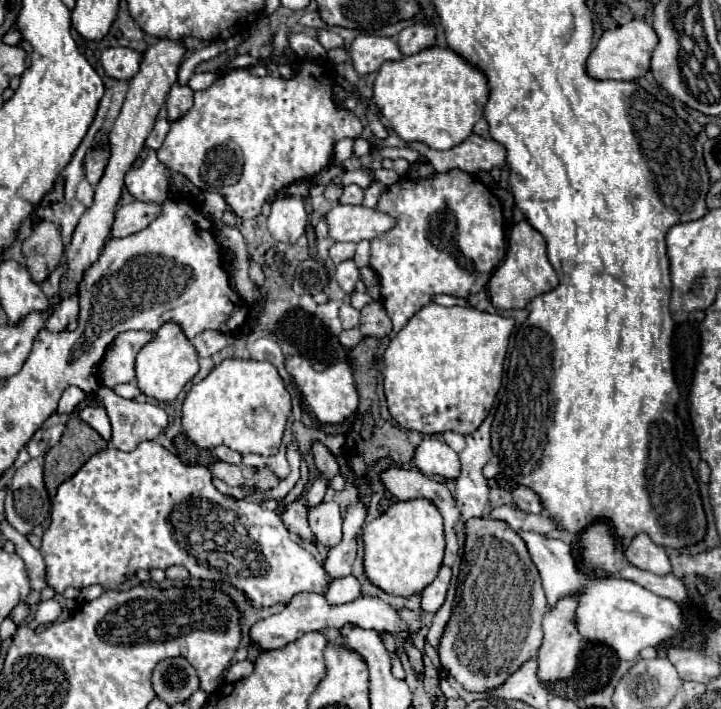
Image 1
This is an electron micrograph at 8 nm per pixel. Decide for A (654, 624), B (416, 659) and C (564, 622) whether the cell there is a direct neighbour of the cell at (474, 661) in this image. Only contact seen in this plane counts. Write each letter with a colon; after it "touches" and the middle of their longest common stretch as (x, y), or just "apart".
A: touches (535, 566)
B: apart
C: touches (542, 630)

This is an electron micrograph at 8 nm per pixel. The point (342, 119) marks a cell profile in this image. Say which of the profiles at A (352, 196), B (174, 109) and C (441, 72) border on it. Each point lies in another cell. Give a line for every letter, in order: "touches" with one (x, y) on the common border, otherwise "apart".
A: apart
B: touches (188, 110)
C: apart

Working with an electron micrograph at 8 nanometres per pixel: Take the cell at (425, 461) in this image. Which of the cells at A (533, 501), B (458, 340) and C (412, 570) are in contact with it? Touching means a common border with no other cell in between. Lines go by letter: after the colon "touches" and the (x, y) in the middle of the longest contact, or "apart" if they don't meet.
A: apart
B: touches (433, 435)
C: apart

